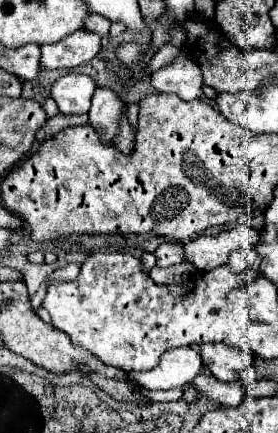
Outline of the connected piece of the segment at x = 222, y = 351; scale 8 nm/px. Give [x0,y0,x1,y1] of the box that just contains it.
[199,343,253,383]

